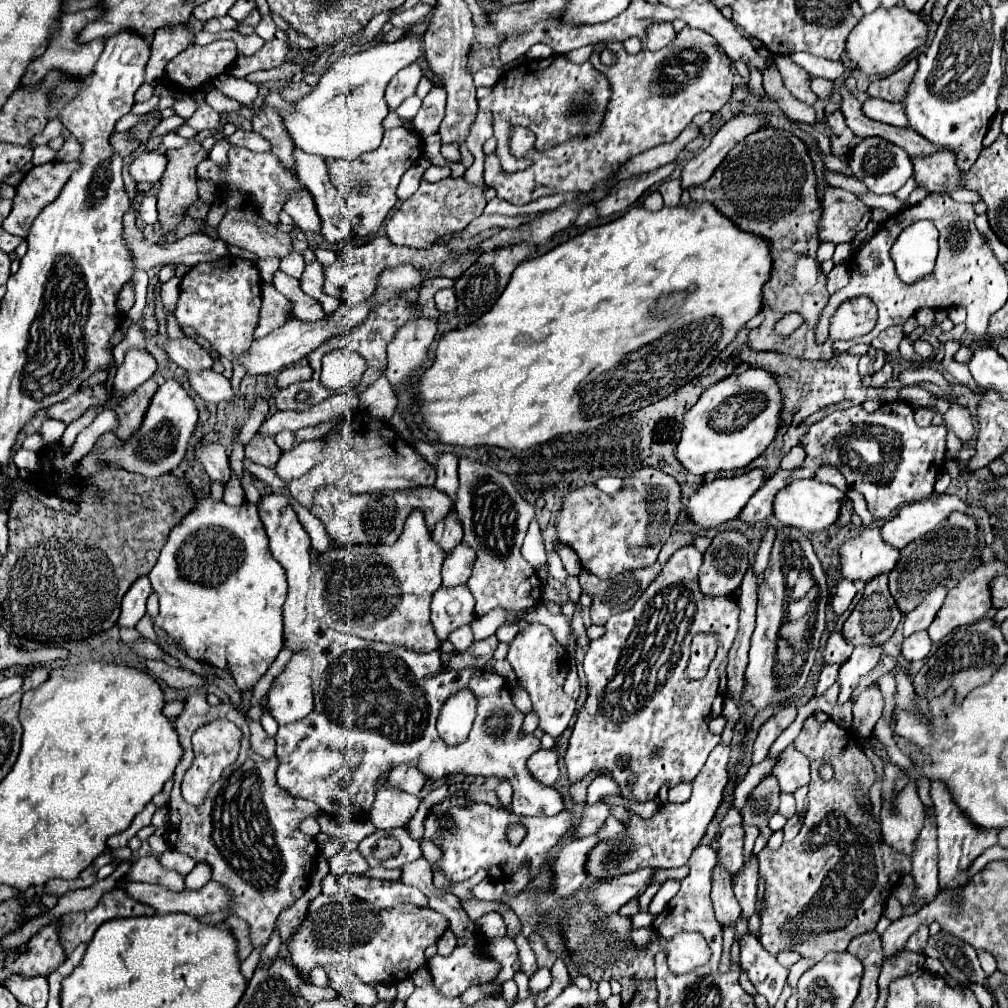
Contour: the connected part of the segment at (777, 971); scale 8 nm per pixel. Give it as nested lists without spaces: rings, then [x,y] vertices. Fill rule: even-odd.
[[[742,936],[740,948],[740,962],[742,968],[748,970],[750,982],[768,1000],[768,1004],[774,1006],[788,978],[788,968],[778,964],[778,960],[762,948],[756,936]]]

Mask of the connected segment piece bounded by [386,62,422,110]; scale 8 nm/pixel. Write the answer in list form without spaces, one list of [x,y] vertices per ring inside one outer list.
[[[414,62],[406,68],[402,68],[388,84],[386,88],[386,104],[390,106],[390,110],[398,108],[406,98],[416,94],[418,82],[422,78],[422,68]]]

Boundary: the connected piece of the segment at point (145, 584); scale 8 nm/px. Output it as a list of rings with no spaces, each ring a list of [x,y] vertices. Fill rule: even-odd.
[[[148,576],[138,578],[130,590],[126,592],[124,600],[122,600],[122,612],[118,618],[118,626],[126,626],[126,628],[134,628],[136,622],[146,614],[146,600],[150,596],[152,588],[150,588],[150,580]]]

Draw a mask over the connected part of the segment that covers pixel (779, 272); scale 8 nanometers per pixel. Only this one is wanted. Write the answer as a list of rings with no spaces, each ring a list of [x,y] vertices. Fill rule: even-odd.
[[[762,128],[746,136],[726,156],[726,160],[714,170],[710,180],[690,188],[690,196],[698,202],[714,204],[738,228],[764,236],[772,244],[774,268],[772,268],[770,280],[764,286],[764,302],[762,302],[762,312],[766,320],[762,322],[762,326],[750,332],[748,346],[752,350],[776,350],[776,352],[784,352],[784,354],[808,358],[808,360],[832,358],[834,356],[832,344],[830,342],[818,344],[814,338],[816,324],[830,298],[826,290],[824,272],[820,272],[820,282],[816,282],[812,292],[798,294],[792,288],[794,264],[798,260],[796,254],[816,252],[818,228],[820,228],[820,216],[822,216],[822,206],[816,192],[814,164],[806,144],[800,138],[796,138],[792,132]],[[786,312],[800,312],[804,316],[804,324],[790,336],[778,336],[774,332],[774,324]]]

